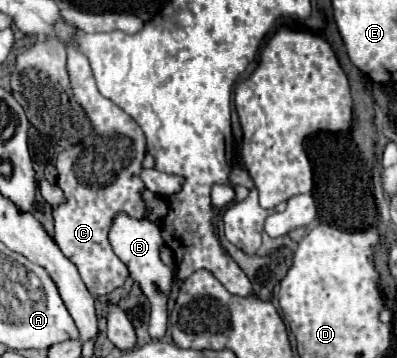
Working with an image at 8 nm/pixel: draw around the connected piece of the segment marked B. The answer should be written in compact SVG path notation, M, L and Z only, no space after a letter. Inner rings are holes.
M120 214L110 230L110 244L116 252L116 256L128 266L132 280L140 286L142 294L148 298L152 314L150 314L150 336L152 338L162 338L166 334L168 326L168 300L174 284L174 268L166 266L160 260L160 246L164 244L160 236L160 226L156 226L150 220L134 220L126 214Z

